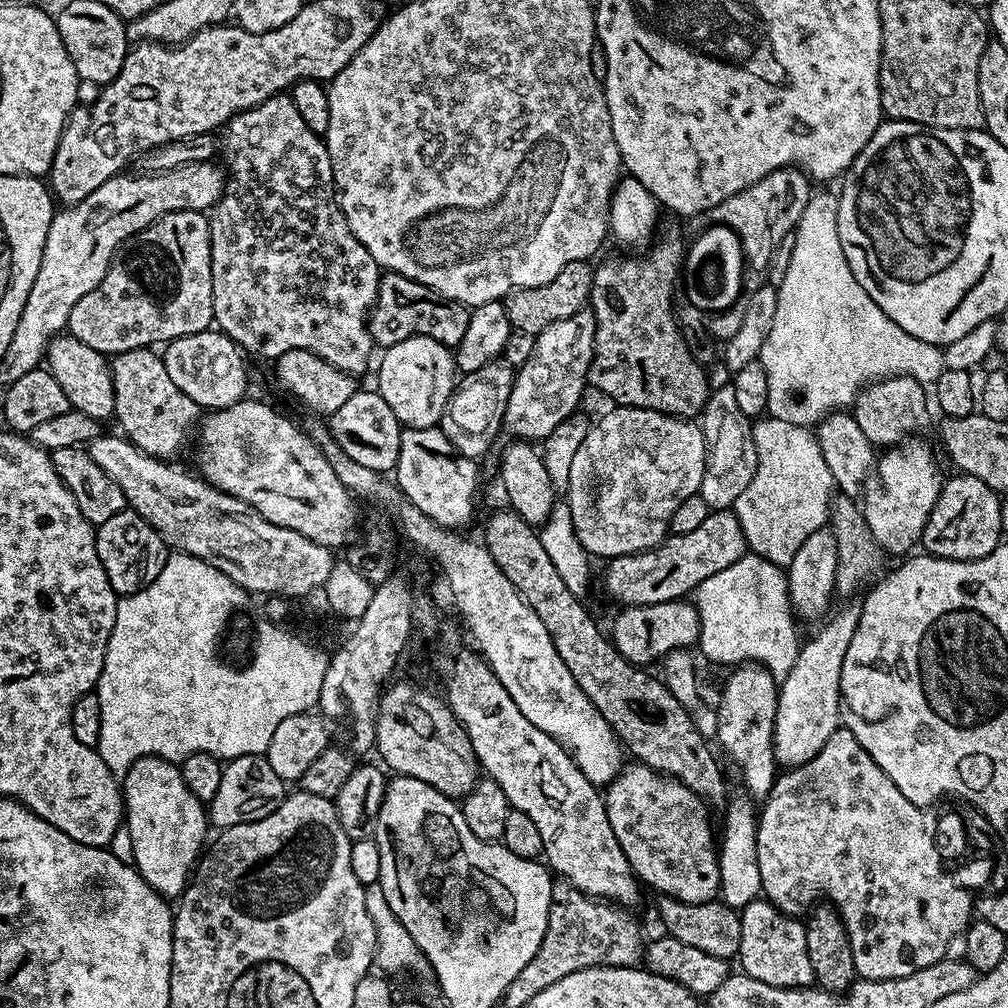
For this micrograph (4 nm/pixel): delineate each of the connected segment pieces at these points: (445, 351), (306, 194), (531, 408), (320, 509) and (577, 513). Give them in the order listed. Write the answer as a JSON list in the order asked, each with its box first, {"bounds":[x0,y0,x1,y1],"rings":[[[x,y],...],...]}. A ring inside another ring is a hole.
[{"bounds":[375,336,458,428],"rings":[[[411,336],[383,349],[375,387],[404,428],[434,428],[452,396],[458,369],[453,349],[429,336]],[[453,379],[453,380],[452,380]]]},{"bounds":[208,94,382,377],"rings":[[[281,94],[271,96],[266,102],[247,108],[245,112],[237,112],[222,129],[219,155],[222,157],[223,167],[230,179],[226,184],[227,191],[210,209],[208,216],[210,254],[212,255],[212,318],[215,327],[239,344],[249,357],[261,356],[268,362],[275,362],[286,350],[310,350],[318,354],[318,358],[330,362],[330,366],[348,372],[354,377],[363,377],[363,372],[368,368],[368,359],[374,351],[372,335],[368,329],[368,318],[372,305],[376,303],[382,269],[374,262],[374,258],[370,258],[370,250],[366,250],[366,246],[362,246],[362,242],[354,238],[354,230],[350,230],[342,214],[332,182],[332,167],[327,143],[317,132],[310,130],[310,126],[306,126],[302,114],[298,114],[298,106],[294,106],[291,95]]]},{"bounds":[503,307,596,442],"rings":[[[591,307],[546,326],[531,341],[532,349],[521,368],[514,372],[510,398],[506,402],[503,427],[512,438],[524,442],[543,442],[559,423],[575,413],[584,396],[592,351],[596,319]]]},{"bounds":[198,398,357,550],"rings":[[[245,398],[229,408],[209,411],[199,421],[198,436],[199,432],[198,472],[207,484],[234,498],[242,498],[266,522],[298,530],[298,534],[306,534],[306,538],[322,546],[339,550],[349,543],[347,540],[356,528],[357,501],[342,486],[338,474],[334,474],[334,466],[330,466],[311,435],[290,417],[275,412],[260,400]]]},{"bounds":[566,406,706,558],"rings":[[[616,406],[611,409],[600,421],[593,423],[586,438],[575,451],[574,462],[570,467],[569,484],[566,491],[566,501],[570,508],[571,517],[573,518],[574,534],[578,538],[578,542],[588,552],[589,557],[604,556],[603,558],[611,558],[613,556],[629,556],[635,552],[646,552],[650,548],[656,547],[669,535],[670,525],[674,518],[674,510],[678,510],[678,506],[682,506],[682,502],[686,502],[686,498],[697,495],[700,491],[700,483],[702,482],[702,474],[706,466],[706,442],[704,435],[700,429],[699,423],[693,422],[688,418],[679,416],[668,416],[664,412],[655,412],[654,410],[646,410],[645,408],[626,408]]]}]

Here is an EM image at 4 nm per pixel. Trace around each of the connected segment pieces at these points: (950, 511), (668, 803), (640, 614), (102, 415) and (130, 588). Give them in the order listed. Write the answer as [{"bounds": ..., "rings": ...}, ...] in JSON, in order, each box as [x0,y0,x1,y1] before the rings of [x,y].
[{"bounds":[922,474,1001,560],"rings":[[[955,474],[943,481],[938,494],[938,502],[934,502],[934,510],[930,510],[930,518],[924,527],[922,537],[923,551],[940,556],[943,560],[977,560],[994,549],[1000,547],[1001,497],[982,478]]]},{"bounds":[603,762,719,904],"rings":[[[632,762],[627,766],[621,767],[619,774],[612,780],[612,783],[607,785],[606,791],[603,793],[604,805],[606,806],[606,814],[610,818],[610,830],[614,830],[614,838],[618,838],[618,846],[622,848],[622,852],[629,860],[629,866],[635,873],[635,877],[641,885],[653,888],[654,891],[660,892],[661,897],[673,896],[675,900],[681,900],[687,904],[701,904],[707,900],[717,899],[719,893],[719,862],[718,844],[714,839],[712,841],[712,824],[708,821],[710,815],[709,809],[706,807],[700,797],[694,795],[682,781],[674,776],[664,776],[660,772],[654,771],[652,768],[647,768],[645,764]]]},{"bounds":[610,598,700,666],"rings":[[[681,598],[646,606],[624,606],[612,624],[610,639],[622,658],[637,666],[663,661],[670,652],[688,650],[697,643],[700,632],[699,611],[695,603]]]},{"bounds":[46,334,116,422],"rings":[[[61,334],[55,336],[48,344],[46,367],[58,378],[58,386],[66,393],[69,405],[82,414],[90,414],[90,418],[107,422],[113,419],[116,411],[114,402],[114,382],[109,357],[98,350],[90,350],[86,342],[78,342],[78,338]]]},{"bounds":[96,510,170,597],"rings":[[[125,510],[106,518],[96,529],[96,549],[106,570],[106,578],[116,591],[117,597],[129,596],[154,582],[162,574],[162,566],[170,555],[170,549],[159,534],[138,513]]]}]

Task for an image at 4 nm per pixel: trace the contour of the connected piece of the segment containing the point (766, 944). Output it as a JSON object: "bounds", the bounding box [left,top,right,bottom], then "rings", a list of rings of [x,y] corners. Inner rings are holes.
{"bounds":[738,898,815,988],"rings":[[[767,898],[750,902],[745,908],[739,909],[739,914],[742,922],[742,944],[738,963],[744,967],[741,968],[743,975],[758,978],[758,982],[766,982],[766,986],[783,988],[806,988],[815,981],[814,966],[810,966],[810,950],[806,950],[806,930],[803,919],[779,912]]]}

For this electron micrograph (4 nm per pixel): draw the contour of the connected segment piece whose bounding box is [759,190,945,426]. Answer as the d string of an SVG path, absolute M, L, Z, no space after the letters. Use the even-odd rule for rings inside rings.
M816 190L809 196L806 202L806 210L802 210L802 218L796 223L794 229L794 254L790 254L790 266L786 269L786 278L782 278L782 282L776 288L776 293L778 294L778 311L774 314L774 326L770 326L770 334L766 334L766 342L762 346L759 359L759 362L765 368L766 381L769 386L769 400L766 412L769 417L774 419L782 419L785 422L805 426L815 426L828 413L847 409L852 401L855 400L856 395L860 393L860 389L871 381L879 380L885 376L912 376L920 384L928 386L936 381L945 369L943 364L943 351L937 345L927 344L910 334L906 334L906 330L902 330L902 326L898 326L890 319L876 305L874 298L870 298L870 294L866 294L866 290L862 290L862 286L858 286L858 278L854 278L854 274L842 254L842 242L838 238L839 205L840 197L835 191L820 192L820 190Z

